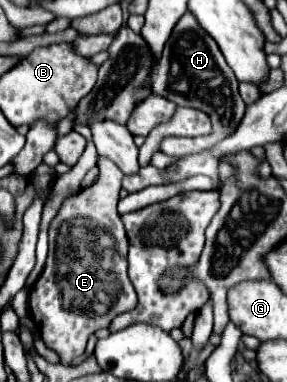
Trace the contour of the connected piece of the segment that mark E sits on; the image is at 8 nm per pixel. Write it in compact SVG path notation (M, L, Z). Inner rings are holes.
M103 156L99 158L97 166L99 166L99 178L91 186L87 186L87 188L79 190L77 194L73 194L71 198L67 198L63 202L59 214L53 218L53 222L51 222L51 258L47 260L45 270L41 272L39 280L35 282L35 286L29 294L31 318L37 324L45 346L49 350L57 352L65 366L69 366L69 362L73 358L77 358L85 352L89 336L93 332L97 332L99 328L107 328L117 314L127 312L137 304L135 288L127 276L129 242L127 242L125 228L123 228L123 222L117 212L123 174L111 160L107 160ZM103 230L107 230L109 234L115 232L115 236L101 236ZM81 240L91 240L91 242L83 248Z

